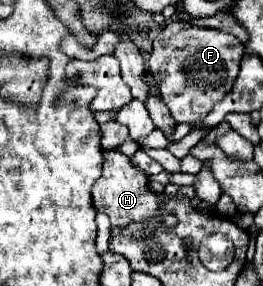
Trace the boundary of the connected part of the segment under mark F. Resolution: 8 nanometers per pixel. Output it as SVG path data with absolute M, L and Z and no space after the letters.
M172 19L154 39L148 71L156 75L162 91L162 99L168 105L176 123L190 123L204 119L220 99L232 89L238 77L244 45L224 33L210 27L192 27L188 21Z

